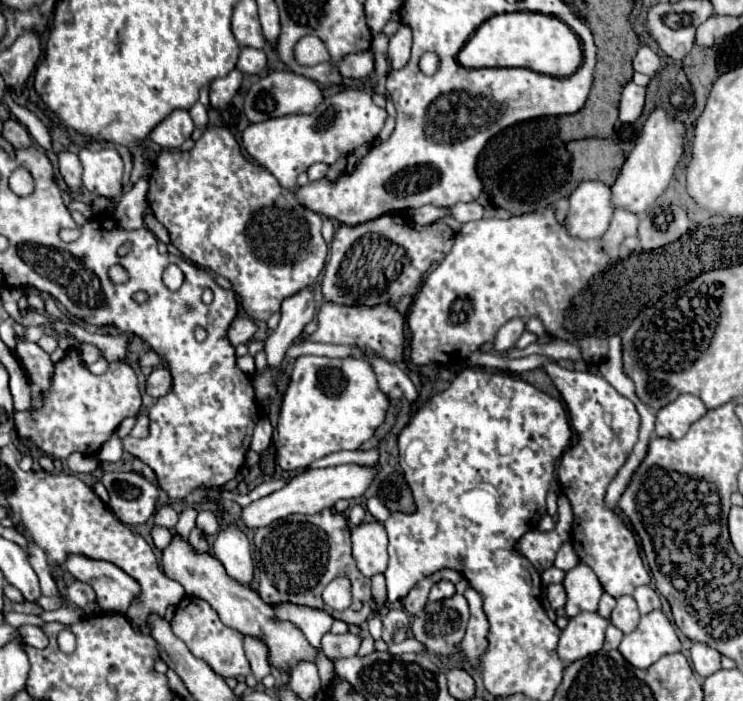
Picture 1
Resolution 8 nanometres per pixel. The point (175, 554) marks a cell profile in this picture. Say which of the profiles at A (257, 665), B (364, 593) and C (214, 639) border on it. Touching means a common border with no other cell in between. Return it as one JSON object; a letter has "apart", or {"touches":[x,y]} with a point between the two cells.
{"A":{"touches":[262,643]},"B":{"touches":[264,601]},"C":{"touches":[216,613]}}

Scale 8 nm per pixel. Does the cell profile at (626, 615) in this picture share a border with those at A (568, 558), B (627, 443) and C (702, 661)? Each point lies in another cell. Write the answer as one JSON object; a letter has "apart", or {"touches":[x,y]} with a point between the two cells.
{"A":"apart","B":{"touches":[624,595]},"C":"apart"}

